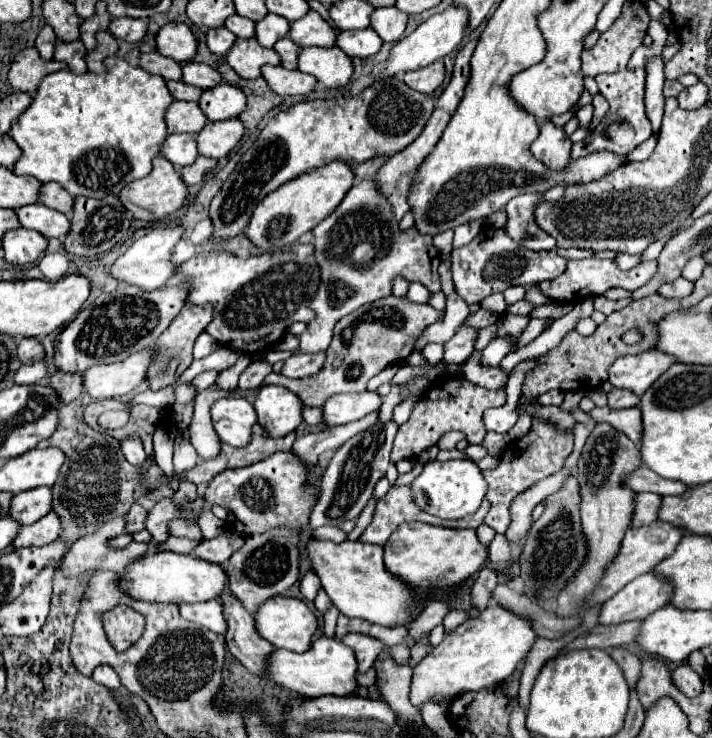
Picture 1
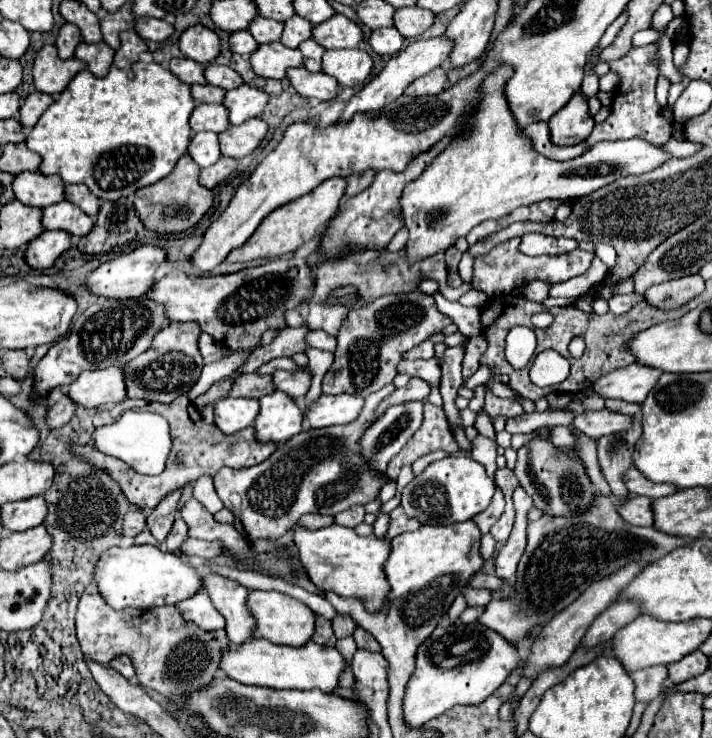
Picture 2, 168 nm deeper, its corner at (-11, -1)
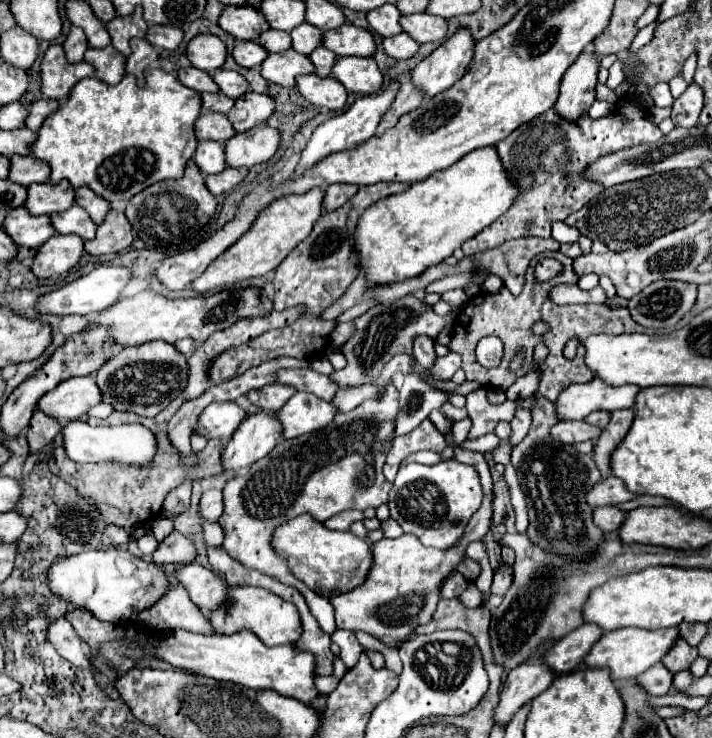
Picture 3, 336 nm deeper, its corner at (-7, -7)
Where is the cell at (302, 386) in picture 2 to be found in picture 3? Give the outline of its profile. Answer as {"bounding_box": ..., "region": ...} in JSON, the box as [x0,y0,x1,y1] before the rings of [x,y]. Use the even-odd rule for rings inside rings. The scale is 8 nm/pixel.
{"bounding_box":[248,383,296,413],"region":[[[272,383],[272,385],[266,385],[262,389],[256,389],[256,391],[248,391],[248,401],[252,405],[256,405],[258,409],[262,411],[268,411],[268,413],[274,413],[278,411],[286,401],[288,397],[292,397],[296,393],[294,387],[288,387],[288,385],[280,385],[280,383]]]}

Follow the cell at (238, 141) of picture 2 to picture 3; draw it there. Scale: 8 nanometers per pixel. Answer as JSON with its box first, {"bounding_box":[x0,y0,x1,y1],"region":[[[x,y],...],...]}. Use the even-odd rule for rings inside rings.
{"bounding_box":[224,125,280,167],"region":[[[268,125],[254,127],[252,131],[244,131],[234,135],[224,143],[226,161],[230,167],[254,167],[258,163],[274,157],[280,145],[280,133],[276,133]]]}

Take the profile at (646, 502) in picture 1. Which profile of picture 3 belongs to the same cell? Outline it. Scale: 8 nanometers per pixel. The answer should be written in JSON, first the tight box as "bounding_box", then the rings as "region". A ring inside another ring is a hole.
{"bounding_box":[592,507,626,533],"region":[[[598,507],[592,511],[592,521],[596,523],[596,527],[602,533],[616,531],[622,525],[624,517],[626,517],[626,513],[620,511],[618,507]]]}

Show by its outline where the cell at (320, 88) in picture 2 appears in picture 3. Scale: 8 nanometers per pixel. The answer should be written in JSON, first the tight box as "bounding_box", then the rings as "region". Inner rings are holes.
{"bounding_box":[296,73,348,111],"region":[[[312,73],[312,75],[300,75],[296,81],[300,93],[316,107],[328,107],[336,111],[346,105],[348,93],[338,79],[318,77]]]}

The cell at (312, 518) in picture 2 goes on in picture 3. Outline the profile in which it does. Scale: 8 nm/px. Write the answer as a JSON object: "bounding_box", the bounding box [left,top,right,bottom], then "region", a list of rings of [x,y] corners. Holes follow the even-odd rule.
{"bounding_box":[324,510,362,531],"region":[[[346,510],[344,513],[338,513],[338,515],[330,517],[328,521],[324,521],[324,525],[330,527],[330,529],[336,529],[336,531],[348,531],[350,525],[352,525],[354,521],[358,521],[358,519],[362,519],[360,510]]]}

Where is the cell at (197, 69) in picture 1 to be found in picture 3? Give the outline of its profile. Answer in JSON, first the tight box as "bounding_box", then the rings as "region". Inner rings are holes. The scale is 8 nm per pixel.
{"bounding_box":[212,69,250,99],"region":[[[218,69],[218,71],[212,75],[212,79],[216,79],[220,91],[222,91],[224,95],[228,95],[230,99],[238,99],[240,95],[244,95],[244,93],[250,89],[248,81],[246,81],[238,71]]]}

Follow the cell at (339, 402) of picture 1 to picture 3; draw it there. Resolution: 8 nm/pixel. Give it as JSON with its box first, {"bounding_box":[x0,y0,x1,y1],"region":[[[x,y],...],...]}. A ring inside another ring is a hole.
{"bounding_box":[274,391,336,439],"region":[[[298,391],[274,415],[282,425],[282,437],[294,439],[330,425],[336,415],[336,407],[312,393]]]}

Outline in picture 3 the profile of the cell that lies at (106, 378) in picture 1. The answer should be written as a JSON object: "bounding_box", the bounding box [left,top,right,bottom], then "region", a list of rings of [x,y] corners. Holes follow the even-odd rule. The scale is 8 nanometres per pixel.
{"bounding_box":[36,377,102,421],"region":[[[72,377],[48,391],[36,405],[42,413],[64,421],[64,419],[82,419],[86,411],[102,403],[102,393],[96,385],[96,379],[90,377]]]}

